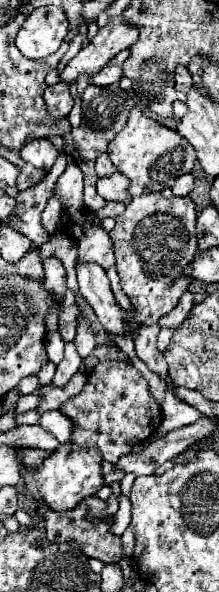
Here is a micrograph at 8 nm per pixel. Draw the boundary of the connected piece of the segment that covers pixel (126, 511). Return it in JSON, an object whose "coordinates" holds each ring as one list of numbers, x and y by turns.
{"coordinates":[[121,494,119,497,119,508,113,517,111,526,112,533,121,537,131,521,131,502,130,499]]}

